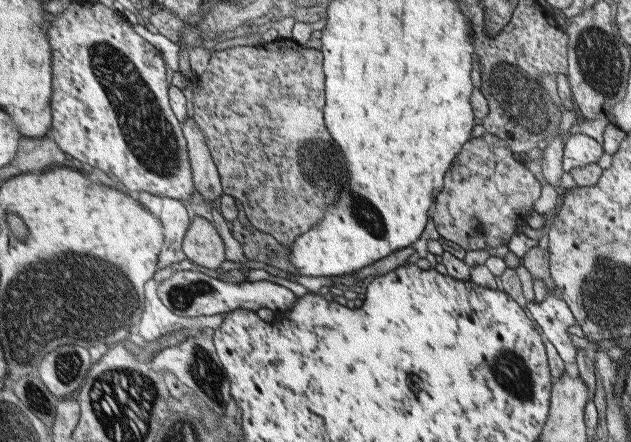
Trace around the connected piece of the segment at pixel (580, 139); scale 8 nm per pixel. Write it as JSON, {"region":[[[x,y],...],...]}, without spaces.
{"region":[[[582,133],[567,134],[565,137],[562,168],[569,172],[587,164],[596,164],[603,152],[603,146],[594,138]]]}

